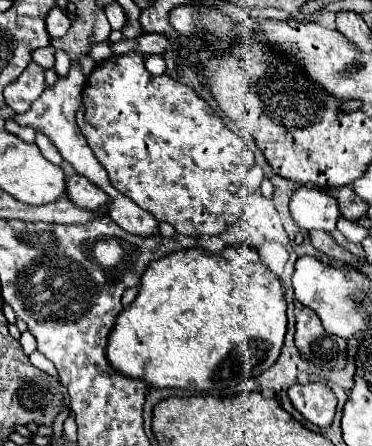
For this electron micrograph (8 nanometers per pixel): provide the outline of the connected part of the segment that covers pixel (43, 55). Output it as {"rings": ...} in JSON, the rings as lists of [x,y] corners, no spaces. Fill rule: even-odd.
{"rings":[[[46,46],[46,48],[42,48],[42,50],[38,50],[36,54],[34,54],[34,62],[38,64],[38,66],[42,66],[44,70],[48,70],[48,68],[52,68],[54,66],[54,48],[52,46]]]}

